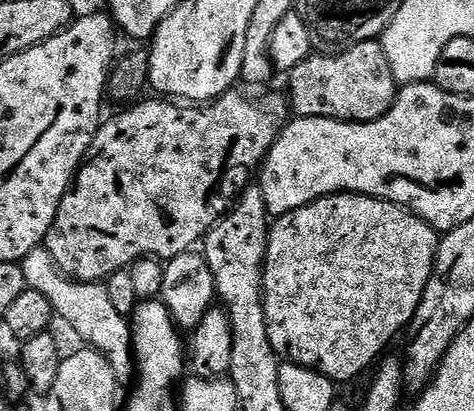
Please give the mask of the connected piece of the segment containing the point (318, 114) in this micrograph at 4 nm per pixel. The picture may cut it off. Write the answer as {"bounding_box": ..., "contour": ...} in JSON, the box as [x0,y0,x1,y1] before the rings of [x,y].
{"bounding_box":[287,41,398,123],"contour":[[[369,41],[366,43],[353,43],[351,47],[341,50],[339,53],[328,53],[332,55],[319,55],[313,53],[308,56],[306,61],[302,61],[302,65],[298,65],[287,76],[288,91],[290,96],[290,107],[293,112],[301,119],[341,119],[344,123],[372,123],[376,119],[380,119],[388,112],[393,105],[396,104],[398,94],[398,84],[394,73],[390,69],[390,61],[386,61],[386,53],[384,52],[384,44],[380,41]]]}

